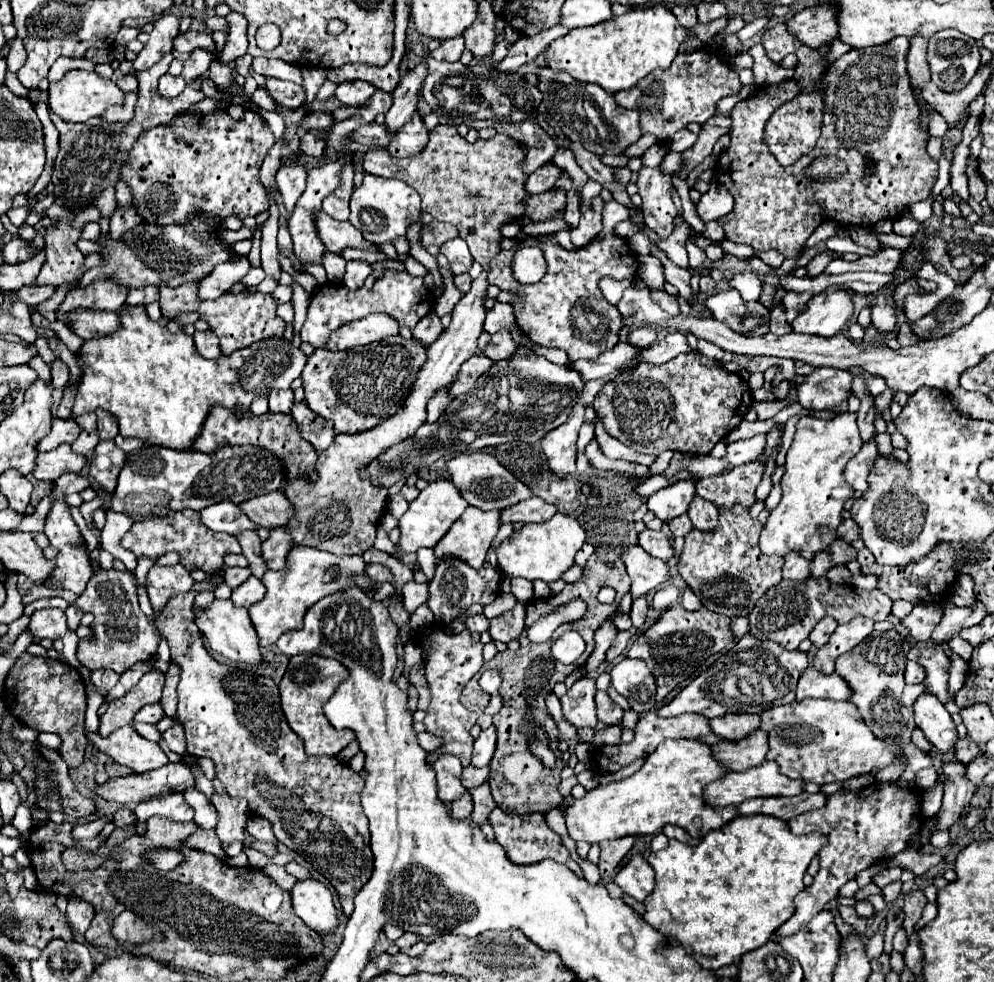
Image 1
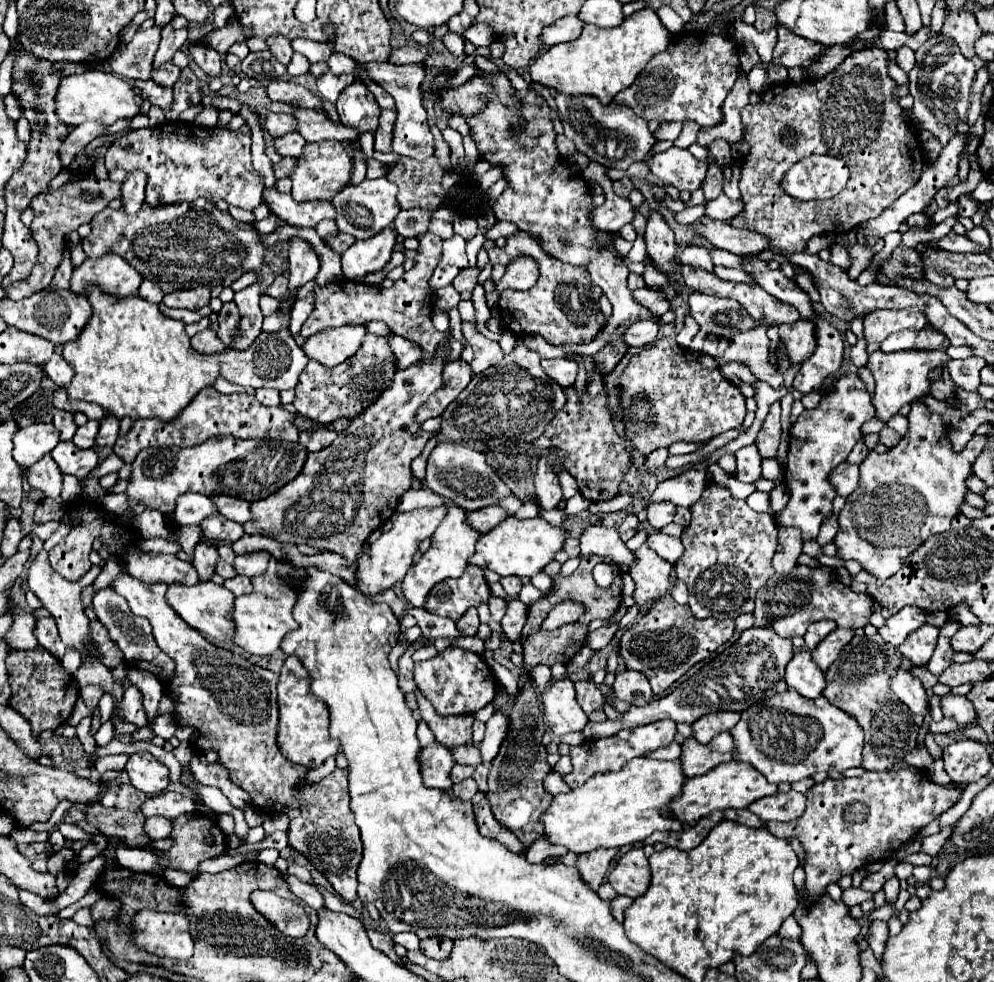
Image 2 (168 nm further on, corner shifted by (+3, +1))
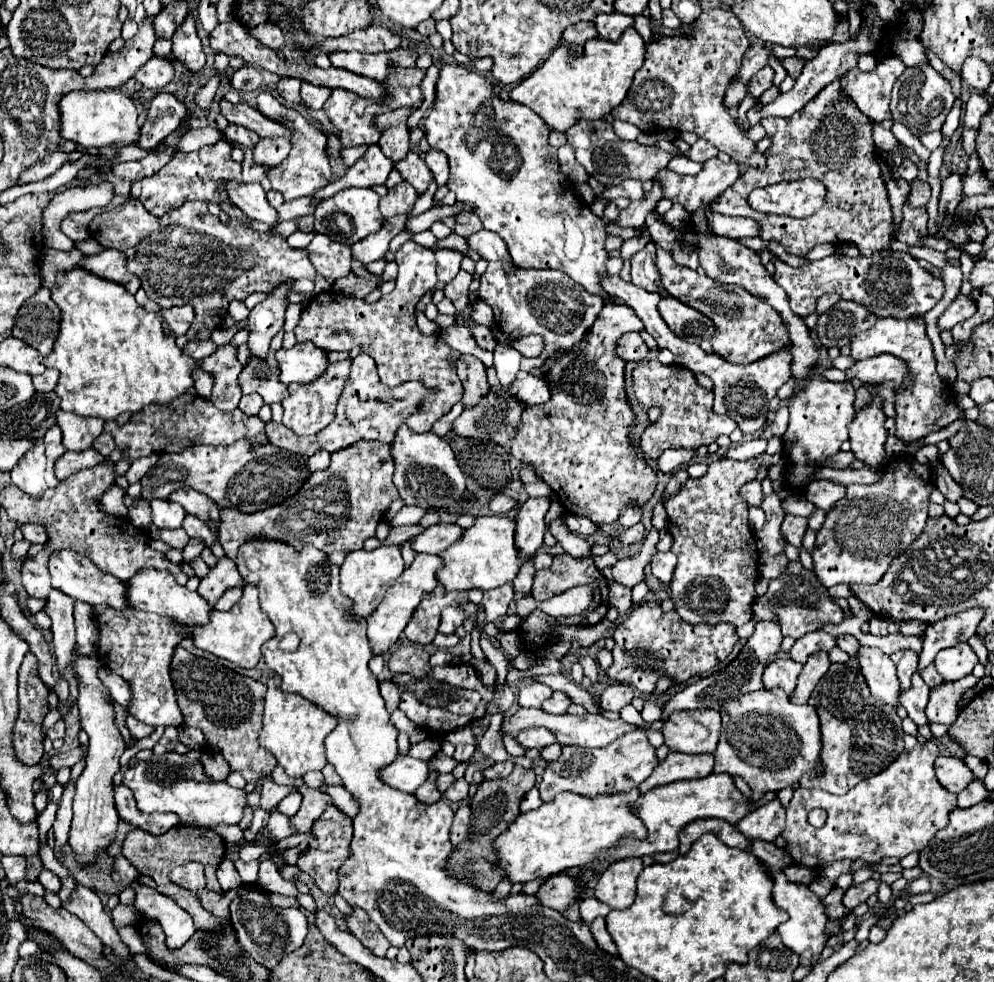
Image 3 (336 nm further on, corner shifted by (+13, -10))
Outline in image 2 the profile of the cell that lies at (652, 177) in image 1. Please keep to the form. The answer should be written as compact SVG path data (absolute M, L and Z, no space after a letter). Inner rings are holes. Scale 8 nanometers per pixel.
M650 209L648 211L648 225L646 225L646 245L648 245L648 255L650 259L656 261L656 265L664 271L670 273L674 269L674 253L676 253L676 241L674 241L674 233L668 227L664 215L660 215L658 211Z

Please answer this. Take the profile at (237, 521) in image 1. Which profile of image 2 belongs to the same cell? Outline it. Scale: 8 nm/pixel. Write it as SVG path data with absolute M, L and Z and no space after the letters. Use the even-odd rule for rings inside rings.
M186 493L184 497L180 497L180 501L176 501L174 519L178 525L200 525L212 513L216 513L216 503L210 497Z

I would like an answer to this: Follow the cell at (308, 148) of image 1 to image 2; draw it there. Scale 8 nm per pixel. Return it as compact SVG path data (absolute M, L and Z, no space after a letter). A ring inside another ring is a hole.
M288 133L276 139L276 151L284 157L300 157L300 153L304 151L304 145L306 145L306 139L300 133Z

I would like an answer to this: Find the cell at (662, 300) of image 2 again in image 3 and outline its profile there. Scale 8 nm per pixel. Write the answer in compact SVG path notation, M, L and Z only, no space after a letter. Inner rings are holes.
M606 302L598 320L576 348L556 352L544 362L552 398L542 406L524 410L512 438L512 456L536 468L536 476L558 494L568 514L586 516L596 526L616 522L620 510L630 502L644 506L656 490L656 472L644 458L636 458L630 440L636 414L624 390L626 362L594 362L600 346L612 350L624 332L642 330L644 324L634 310Z

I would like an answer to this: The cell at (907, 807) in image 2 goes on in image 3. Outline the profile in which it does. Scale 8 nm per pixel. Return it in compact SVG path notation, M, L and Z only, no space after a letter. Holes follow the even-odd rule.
M928 740L926 744L916 744L912 750L904 750L886 770L880 774L862 780L862 784L856 784L850 788L846 796L834 796L824 790L806 790L798 788L786 808L786 828L782 832L782 838L786 840L786 852L794 858L794 862L820 870L822 866L836 862L836 860L866 860L870 864L878 864L882 858L894 856L904 858L910 852L922 850L938 830L946 826L946 816L956 806L956 794L946 792L934 776L934 760L938 758L938 746ZM814 808L826 810L828 818L822 828L812 828L806 820L808 812Z

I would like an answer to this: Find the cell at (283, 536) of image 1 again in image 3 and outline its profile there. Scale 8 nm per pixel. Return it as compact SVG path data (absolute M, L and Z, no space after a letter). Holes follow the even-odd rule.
M220 558L218 564L214 568L210 568L210 572L200 580L198 586L198 594L210 604L214 606L218 602L218 598L222 596L222 592L226 592L228 588L234 586L242 586L242 580L238 576L238 568L234 564L234 560L230 558Z

